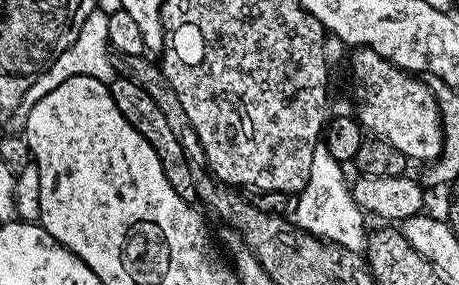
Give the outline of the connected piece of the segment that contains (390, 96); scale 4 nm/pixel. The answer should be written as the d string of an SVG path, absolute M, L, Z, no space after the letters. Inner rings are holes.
M355 48L349 54L349 61L354 76L354 101L358 104L356 116L363 130L392 143L411 162L436 161L442 154L442 117L425 80L396 67L371 49Z

